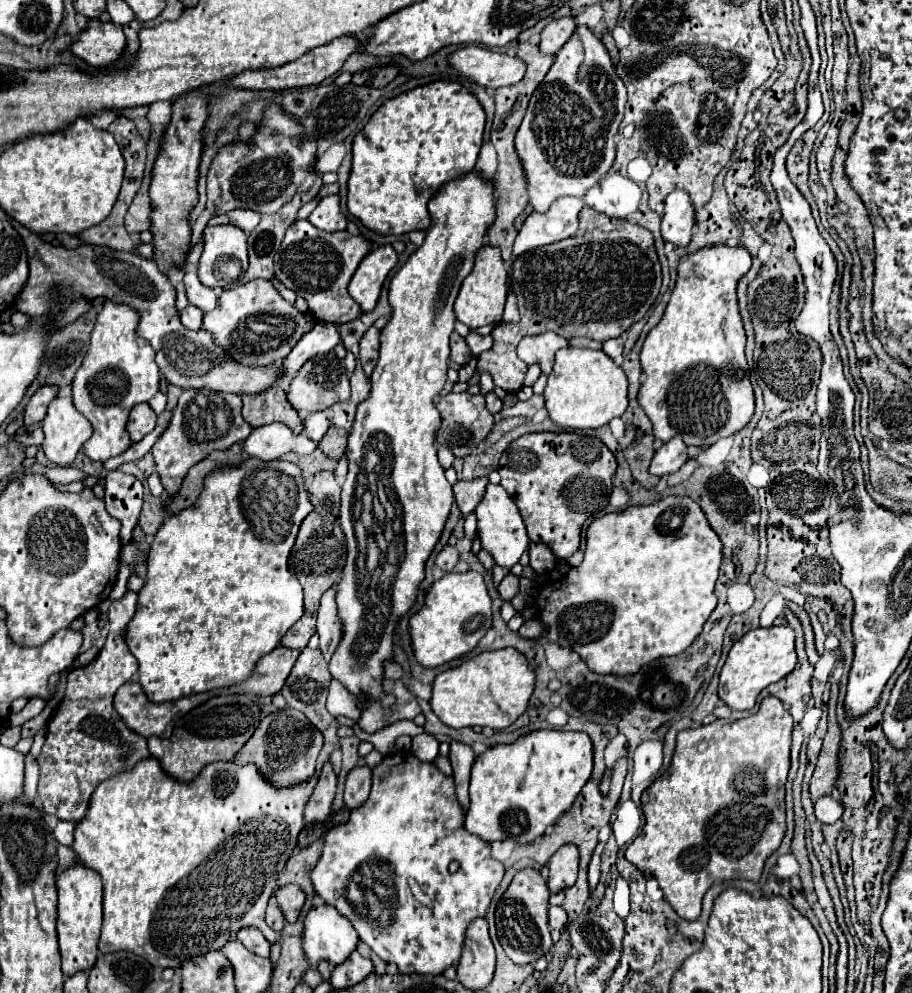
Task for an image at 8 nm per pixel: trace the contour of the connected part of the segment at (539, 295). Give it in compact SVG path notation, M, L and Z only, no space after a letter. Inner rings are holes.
M584 206L574 238L540 246L540 250L530 250L514 260L510 286L516 294L520 322L500 322L494 326L490 332L494 344L478 356L478 366L468 386L478 384L478 376L488 372L496 386L506 392L518 392L528 366L516 356L516 344L528 334L550 330L564 338L586 336L598 342L618 338L648 312L660 292L660 282L662 274L652 232Z

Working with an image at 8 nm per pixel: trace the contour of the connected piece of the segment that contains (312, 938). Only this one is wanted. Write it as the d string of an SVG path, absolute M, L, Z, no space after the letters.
M316 906L308 912L302 932L306 962L316 968L322 960L332 966L342 964L356 950L358 934L352 924L332 906Z

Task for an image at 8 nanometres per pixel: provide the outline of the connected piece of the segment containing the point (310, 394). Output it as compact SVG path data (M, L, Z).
M328 352L328 354L318 354L316 358L310 358L302 366L302 370L298 370L298 374L292 378L292 384L290 384L288 402L304 418L304 414L320 412L320 410L330 408L336 402L348 400L348 394L350 394L350 382L348 382L346 368L342 366L342 360L338 360L334 352Z

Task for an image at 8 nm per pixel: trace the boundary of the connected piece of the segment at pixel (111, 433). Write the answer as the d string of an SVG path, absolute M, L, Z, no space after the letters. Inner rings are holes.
M106 300L96 318L90 348L72 382L74 406L92 422L94 428L92 438L82 446L82 450L88 458L98 462L106 462L130 448L132 440L126 430L128 414L136 404L148 402L160 388L160 370L154 362L154 350L144 338L136 336L136 324L136 310Z

